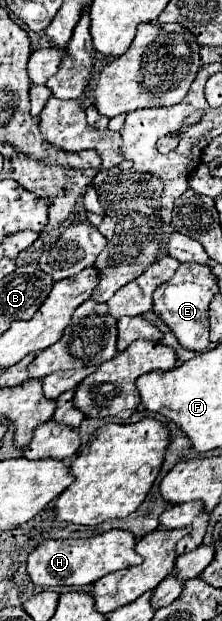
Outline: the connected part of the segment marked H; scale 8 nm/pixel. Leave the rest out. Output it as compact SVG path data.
M110 530L88 540L44 540L28 556L28 576L40 586L84 586L106 574L142 564L134 550L136 538L126 530Z

